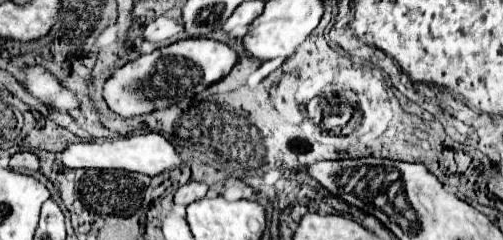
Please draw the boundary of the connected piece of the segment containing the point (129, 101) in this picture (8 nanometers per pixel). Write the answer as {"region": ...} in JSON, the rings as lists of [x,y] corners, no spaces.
{"region":[[[194,37],[172,43],[164,49],[156,49],[148,55],[140,55],[134,61],[118,67],[104,83],[104,101],[112,113],[120,117],[138,117],[156,109],[166,109],[180,103],[188,95],[204,91],[208,85],[224,79],[236,63],[236,53],[226,43]]]}

